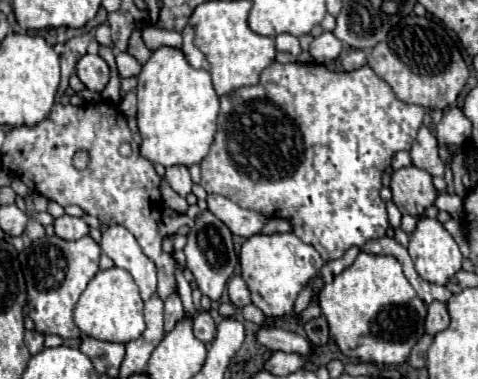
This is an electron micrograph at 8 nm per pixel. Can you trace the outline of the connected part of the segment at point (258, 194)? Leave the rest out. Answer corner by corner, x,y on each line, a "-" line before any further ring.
274,61
270,67
266,67
262,71
258,85
240,87
240,89
232,91
230,95
220,97
218,133
214,137
210,153
200,163
200,169
202,169
202,181
200,181
200,185
208,193
222,195
222,197
234,201
236,205
240,205
244,209
262,213
266,219
272,219
272,217
288,219
292,223
292,233
296,233
304,243
312,245
320,253
320,257
324,261
340,259
344,255
344,251
348,251
350,247
354,247
354,245
362,247
366,241
378,239
378,237
386,235
390,223
388,223
386,203
380,199
382,173
390,165
390,161
392,161
392,157
394,157
396,151
412,147
412,143
416,139
416,133
418,133
418,129
422,125
422,119
424,119
424,107
420,107
420,105
408,105
408,103
398,101
396,95
390,89
390,85
386,81
382,81
368,65
364,65
362,69
350,71
350,73
336,73
336,71
330,71
328,67
318,65
318,63
308,63
308,65
288,63
288,65
282,65
282,63

